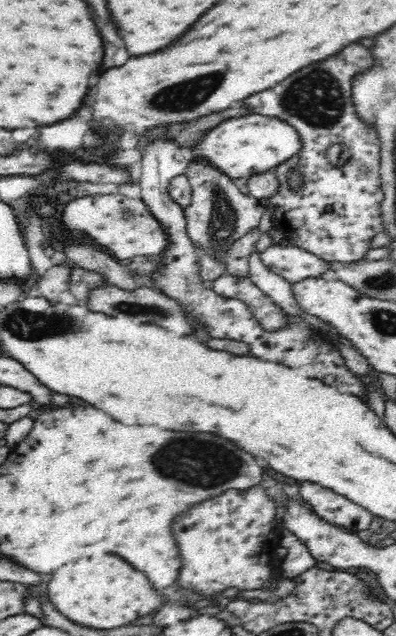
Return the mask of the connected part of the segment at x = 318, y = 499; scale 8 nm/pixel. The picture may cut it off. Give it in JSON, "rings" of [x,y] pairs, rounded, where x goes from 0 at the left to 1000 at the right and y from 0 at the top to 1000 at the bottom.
{"rings":[[[765,759],[760,774],[793,807],[871,835],[919,838],[944,813],[929,802],[806,761]]]}

